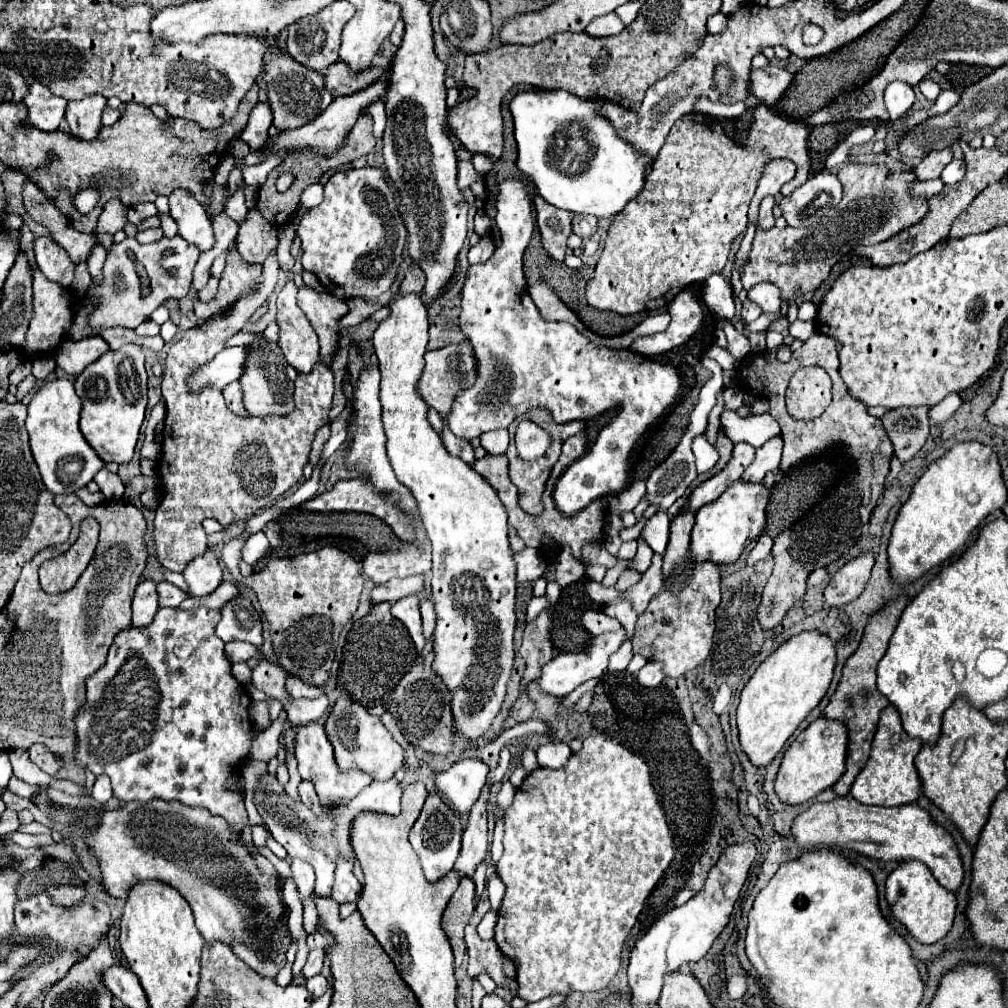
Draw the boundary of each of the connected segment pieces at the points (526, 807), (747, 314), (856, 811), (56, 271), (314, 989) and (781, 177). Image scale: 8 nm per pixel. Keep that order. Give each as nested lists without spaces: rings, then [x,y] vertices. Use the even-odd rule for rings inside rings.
[[[591,734],[583,740],[583,750],[579,750],[577,754],[571,754],[567,766],[557,768],[557,770],[539,766],[523,780],[523,784],[515,792],[513,804],[507,808],[503,816],[503,824],[505,824],[505,836],[503,836],[505,850],[503,850],[501,860],[497,862],[497,874],[501,874],[501,880],[507,886],[507,892],[505,892],[505,898],[499,910],[499,920],[495,926],[495,942],[499,950],[507,958],[511,958],[517,966],[517,996],[527,1002],[537,1002],[553,994],[567,996],[569,992],[603,990],[615,978],[617,970],[621,968],[621,952],[625,948],[625,940],[629,938],[631,928],[635,926],[637,916],[641,914],[647,896],[651,894],[653,886],[663,876],[663,872],[669,868],[673,854],[675,854],[673,834],[669,830],[667,818],[653,790],[649,766],[637,754],[627,750],[623,744],[613,742],[601,734]]]
[[[749,298],[743,302],[743,310],[741,310],[741,318],[745,320],[745,322],[751,322],[751,320],[755,320],[757,316],[761,314],[761,308],[755,304],[755,302],[751,302]]]
[[[851,796],[837,798],[823,804],[813,804],[807,812],[795,818],[793,836],[803,848],[815,846],[835,846],[851,848],[859,854],[879,860],[907,860],[915,858],[925,862],[941,886],[949,892],[957,892],[963,882],[965,870],[953,836],[933,822],[931,814],[917,804],[903,804],[897,808],[865,806]]]
[[[45,236],[35,238],[35,262],[51,282],[71,286],[75,264],[71,262],[71,258],[67,258],[67,252],[53,240]]]
[[[321,974],[313,976],[313,978],[307,980],[307,990],[313,994],[313,998],[319,998],[319,996],[323,996],[323,992],[327,990],[327,980],[325,980]]]
[[[775,160],[771,164],[767,164],[761,180],[759,180],[759,186],[757,186],[757,192],[751,200],[751,206],[749,206],[749,218],[753,222],[757,222],[757,210],[759,210],[759,204],[761,200],[767,196],[767,194],[777,194],[781,190],[781,186],[785,182],[789,182],[796,173],[796,166],[789,160]]]

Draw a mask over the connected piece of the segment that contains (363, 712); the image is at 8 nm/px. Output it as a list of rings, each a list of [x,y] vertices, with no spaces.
[[[339,698],[331,706],[331,714],[325,722],[325,732],[335,750],[335,760],[341,770],[363,770],[373,778],[387,780],[403,766],[403,748],[393,740],[391,732],[383,726],[379,716],[373,716],[361,704]]]

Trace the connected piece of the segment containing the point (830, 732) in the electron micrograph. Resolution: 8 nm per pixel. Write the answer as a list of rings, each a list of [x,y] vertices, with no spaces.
[[[825,716],[813,720],[787,748],[781,768],[775,780],[775,792],[779,794],[781,802],[787,804],[803,804],[815,798],[819,792],[831,788],[845,772],[845,758],[847,758],[847,742],[849,732],[841,720],[829,720]]]

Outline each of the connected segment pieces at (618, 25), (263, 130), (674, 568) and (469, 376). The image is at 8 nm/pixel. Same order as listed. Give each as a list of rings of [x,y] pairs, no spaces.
[[[611,12],[611,14],[591,20],[591,24],[587,26],[585,32],[593,34],[593,36],[613,36],[613,34],[619,34],[623,28],[625,28],[625,24],[621,22],[621,18],[615,12]]]
[[[257,102],[255,108],[251,110],[251,116],[249,116],[249,122],[241,134],[241,138],[249,144],[251,150],[257,150],[263,146],[263,142],[267,142],[269,134],[269,126],[273,122],[273,114],[271,114],[271,108],[267,102]]]
[[[685,506],[673,520],[669,528],[669,544],[663,554],[661,572],[665,574],[665,584],[669,584],[661,594],[653,596],[645,612],[637,618],[633,634],[633,652],[647,658],[663,662],[663,672],[669,678],[679,678],[685,672],[699,666],[713,646],[715,632],[715,610],[721,602],[721,576],[715,562],[697,562],[689,554],[693,512]]]
[[[469,342],[451,344],[441,350],[433,350],[425,354],[425,368],[419,378],[419,394],[427,402],[427,406],[435,408],[439,414],[447,414],[447,408],[451,408],[451,402],[455,400],[457,390],[471,386],[475,380],[475,358],[471,354]]]

